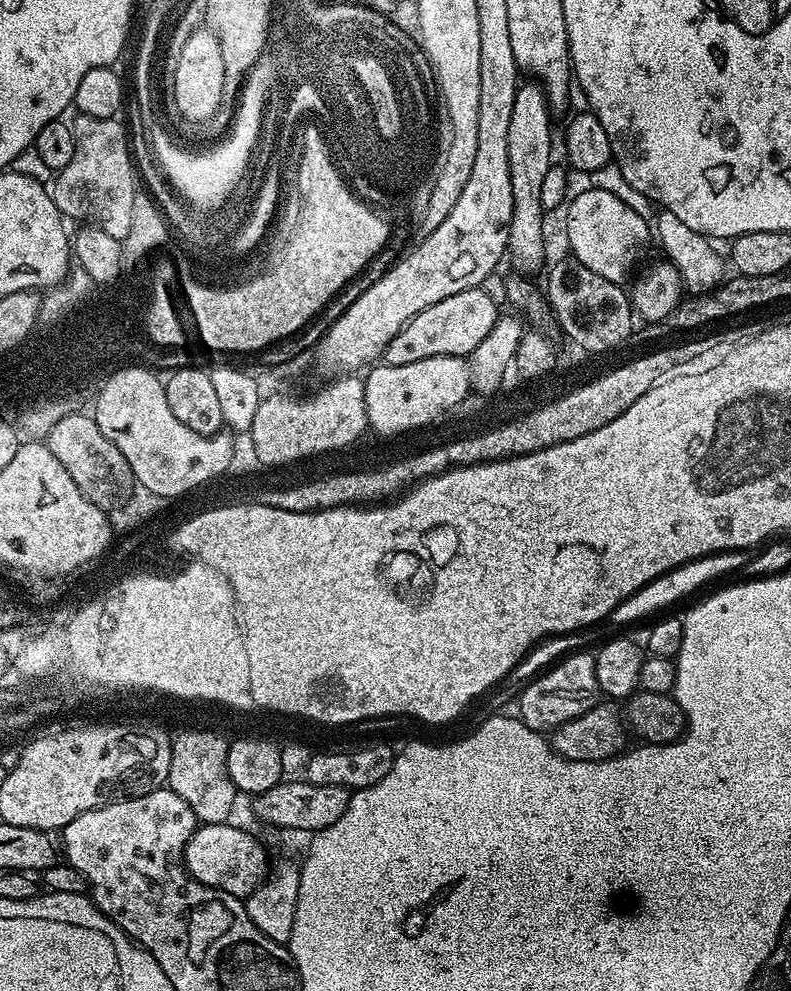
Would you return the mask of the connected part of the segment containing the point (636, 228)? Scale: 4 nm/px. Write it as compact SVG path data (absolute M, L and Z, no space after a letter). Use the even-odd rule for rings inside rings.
M593 186L586 187L587 189L585 192L580 192L571 197L567 201L566 209L568 208L568 213L564 216L564 232L566 235L568 235L568 248L570 251L571 259L577 260L578 263L580 263L582 266L586 266L586 270L594 270L594 274L602 274L602 278L606 278L610 282L614 282L615 284L620 284L621 282L624 282L624 279L627 278L628 275L632 272L632 267L635 266L636 263L639 262L640 259L644 256L644 251L648 248L648 228L650 232L650 224L647 224L646 221L644 221L645 213L643 211L637 210L635 207L632 207L628 203L628 201L623 200L620 197L616 197L614 194L610 192L610 190L602 190L595 188Z

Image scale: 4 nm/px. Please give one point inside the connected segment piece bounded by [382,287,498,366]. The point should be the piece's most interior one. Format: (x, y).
(453, 327)

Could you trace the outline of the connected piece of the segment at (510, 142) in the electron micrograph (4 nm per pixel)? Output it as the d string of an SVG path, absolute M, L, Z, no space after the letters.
M535 82L521 83L510 110L510 134L506 134L506 147L510 150L510 190L514 190L514 210L508 231L510 260L521 273L536 272L544 264L544 216L542 206L542 182L546 170L554 166L552 160L552 119L541 85Z

